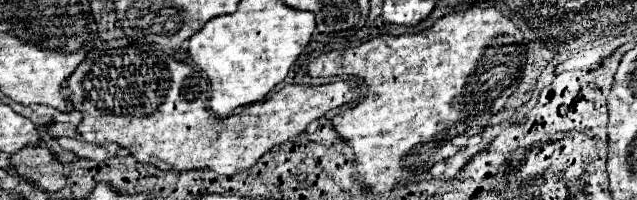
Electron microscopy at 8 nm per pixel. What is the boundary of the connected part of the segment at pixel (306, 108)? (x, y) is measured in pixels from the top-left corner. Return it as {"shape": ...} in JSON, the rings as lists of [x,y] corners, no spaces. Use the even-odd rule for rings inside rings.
{"shape":[[[128,40],[126,48],[122,48],[124,58],[84,58],[84,62],[72,72],[68,78],[68,88],[72,90],[72,104],[82,112],[84,120],[78,126],[78,132],[86,142],[104,144],[114,142],[122,148],[128,148],[132,156],[140,162],[162,160],[170,164],[174,170],[192,170],[192,168],[210,168],[216,174],[232,176],[236,170],[246,170],[258,162],[262,154],[266,154],[272,146],[290,142],[306,126],[318,118],[322,118],[328,110],[334,110],[342,104],[356,102],[362,94],[358,82],[342,80],[324,86],[306,86],[306,84],[290,84],[280,92],[272,94],[264,102],[248,104],[242,114],[232,114],[228,118],[216,118],[204,102],[186,100],[186,78],[206,78],[200,68],[194,66],[190,56],[168,58],[164,50],[154,50],[148,42]],[[164,58],[164,66],[156,66],[156,62]]]}

